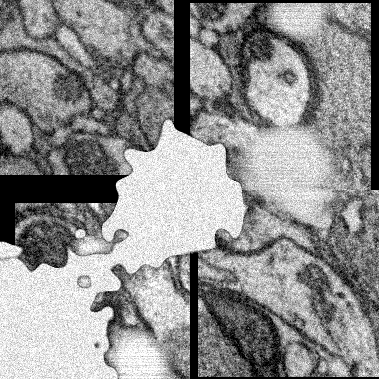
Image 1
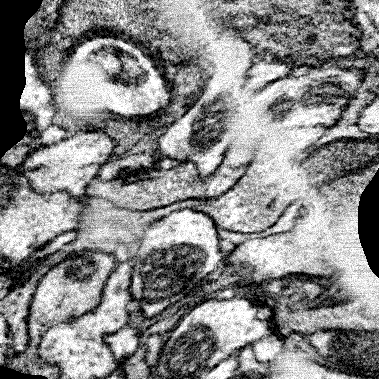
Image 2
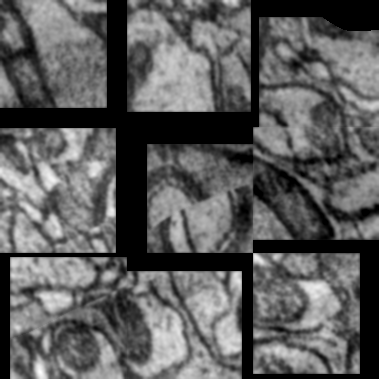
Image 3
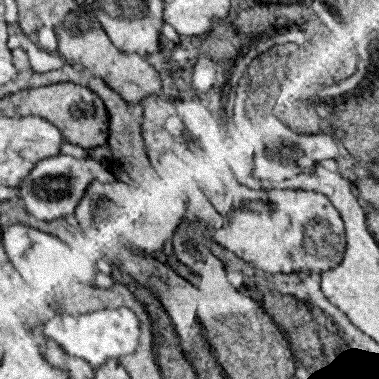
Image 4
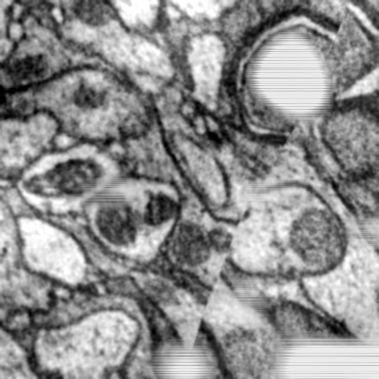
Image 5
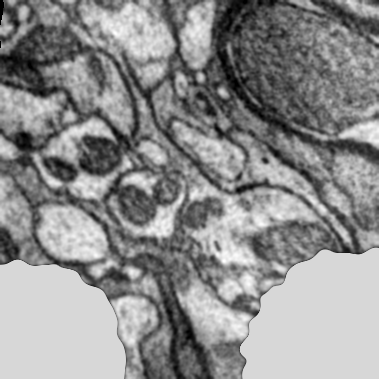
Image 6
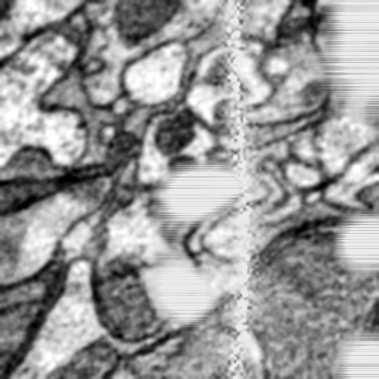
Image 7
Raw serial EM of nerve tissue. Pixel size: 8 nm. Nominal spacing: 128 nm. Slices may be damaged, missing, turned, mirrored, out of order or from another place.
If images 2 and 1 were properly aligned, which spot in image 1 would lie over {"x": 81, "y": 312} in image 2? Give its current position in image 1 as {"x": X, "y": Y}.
{"x": 33, "y": 100}

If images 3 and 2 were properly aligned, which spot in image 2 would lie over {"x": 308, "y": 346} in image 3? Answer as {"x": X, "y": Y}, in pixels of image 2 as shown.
{"x": 256, "y": 80}

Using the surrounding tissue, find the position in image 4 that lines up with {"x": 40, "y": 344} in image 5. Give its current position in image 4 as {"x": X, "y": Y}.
{"x": 46, "y": 332}

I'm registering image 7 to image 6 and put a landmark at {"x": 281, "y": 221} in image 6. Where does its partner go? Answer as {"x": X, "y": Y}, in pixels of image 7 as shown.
{"x": 146, "y": 294}

